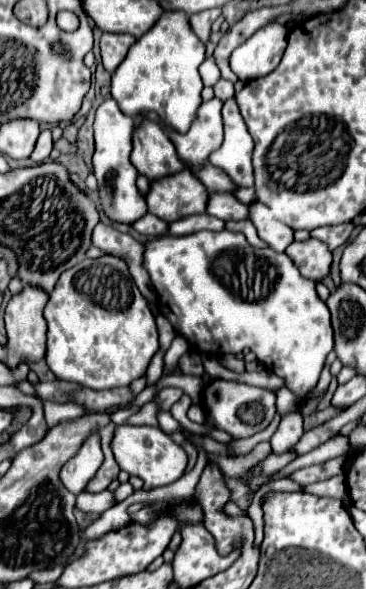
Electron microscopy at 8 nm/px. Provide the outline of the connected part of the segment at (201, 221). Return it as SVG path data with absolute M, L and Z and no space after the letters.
M207 213L189 215L189 217L173 221L169 225L169 235L191 235L191 233L197 233L197 231L203 231L203 229L221 231L221 229L225 229L225 221L221 221L217 217L211 217Z

